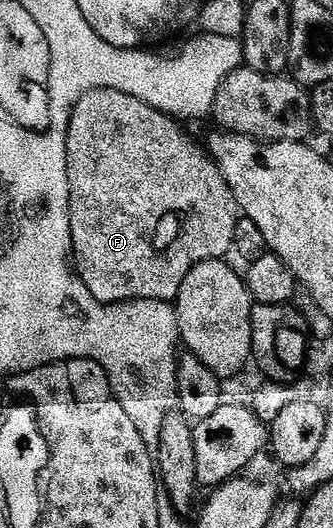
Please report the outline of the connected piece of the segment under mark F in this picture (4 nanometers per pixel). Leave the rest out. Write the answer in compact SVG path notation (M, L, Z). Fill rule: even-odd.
M88 91L75 102L65 119L65 135L61 139L61 154L65 157L65 189L70 200L77 202L77 219L81 222L81 231L76 225L69 229L69 254L78 281L83 285L87 297L96 303L129 303L133 299L155 301L168 304L173 298L175 289L179 289L179 281L197 263L217 261L225 250L229 251L233 243L235 214L233 203L229 200L229 191L221 184L217 171L173 128L168 118L156 111L149 111L136 100L129 99L119 92Z

